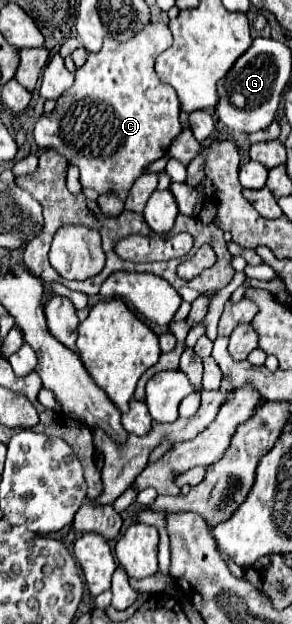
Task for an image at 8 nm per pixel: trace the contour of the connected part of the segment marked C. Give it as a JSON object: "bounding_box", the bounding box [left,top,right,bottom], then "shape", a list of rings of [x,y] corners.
{"bounding_box":[33,22,181,200],"shape":[[[147,22],[143,30],[139,30],[131,40],[119,44],[113,38],[103,42],[101,52],[89,54],[87,62],[75,72],[75,82],[65,94],[59,96],[57,106],[51,114],[43,114],[33,130],[35,144],[39,150],[57,150],[67,162],[75,164],[81,172],[81,186],[93,188],[99,194],[115,192],[121,200],[129,192],[129,186],[145,174],[147,166],[155,160],[163,158],[173,142],[173,138],[181,132],[179,124],[179,100],[175,90],[169,84],[163,84],[155,70],[155,58],[171,46],[171,32],[165,22]]]}

